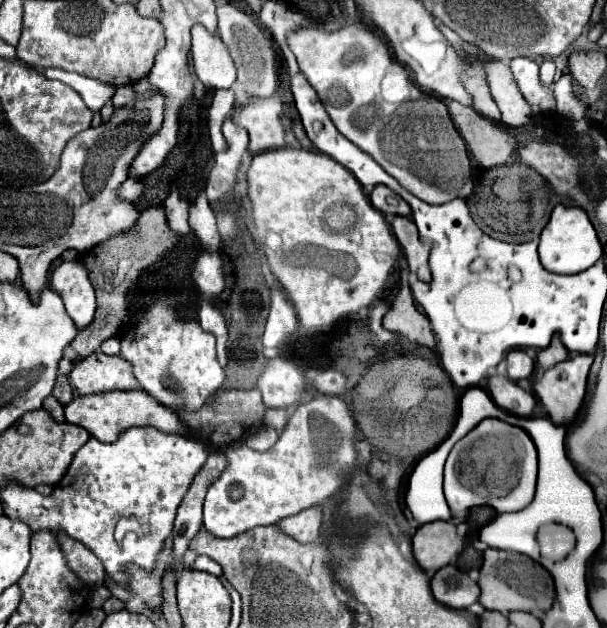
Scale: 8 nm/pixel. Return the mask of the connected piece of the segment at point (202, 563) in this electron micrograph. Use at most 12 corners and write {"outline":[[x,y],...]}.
{"outline":[[199,555],[191,569],[223,575],[223,569],[213,559]]}

